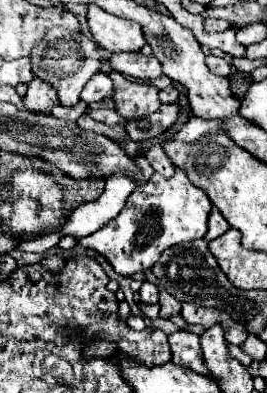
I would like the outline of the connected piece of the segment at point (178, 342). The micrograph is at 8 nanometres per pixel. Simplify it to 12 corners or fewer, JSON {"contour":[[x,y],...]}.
{"contour":[[169,335],[173,363],[209,375],[201,359],[199,335]]}

